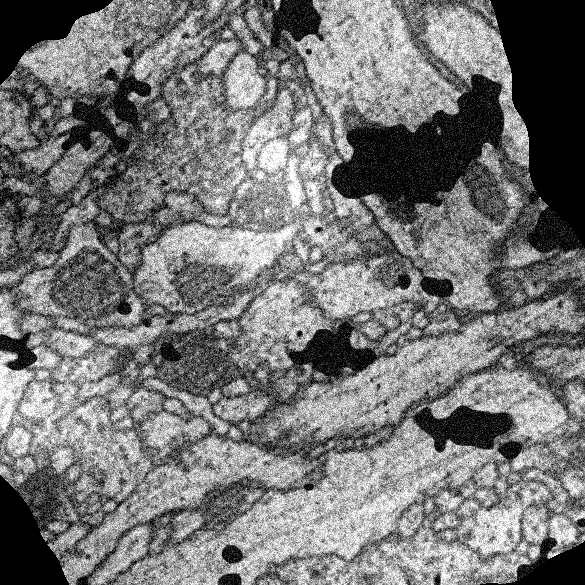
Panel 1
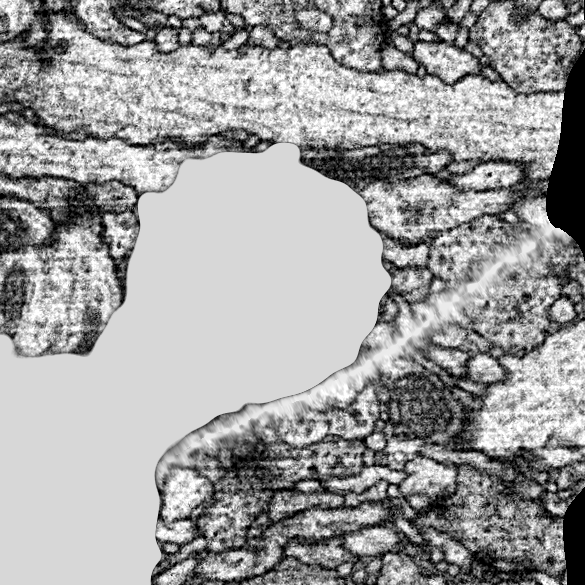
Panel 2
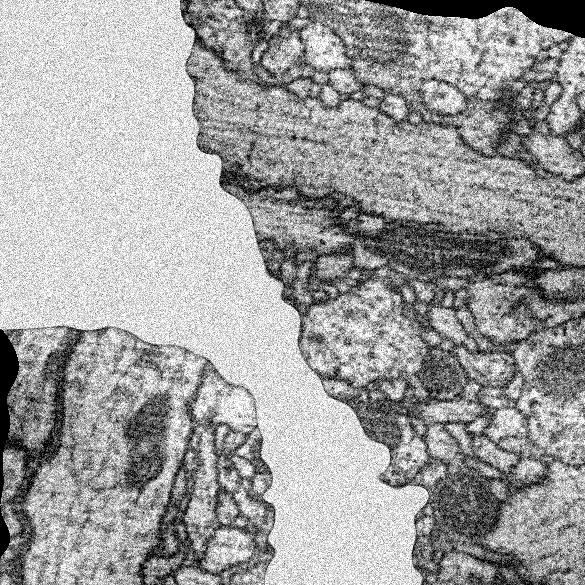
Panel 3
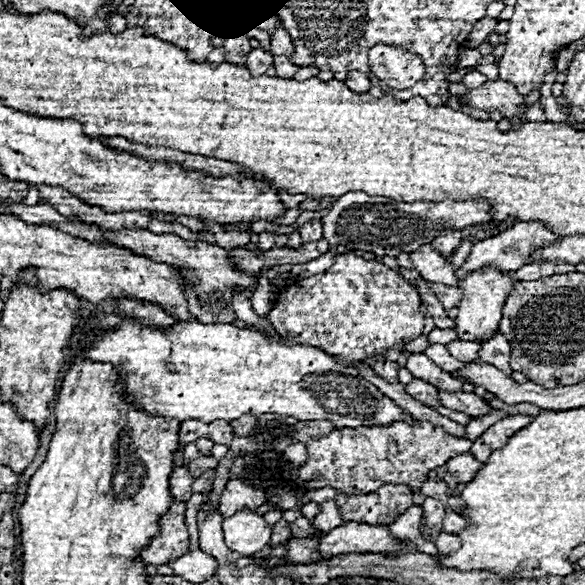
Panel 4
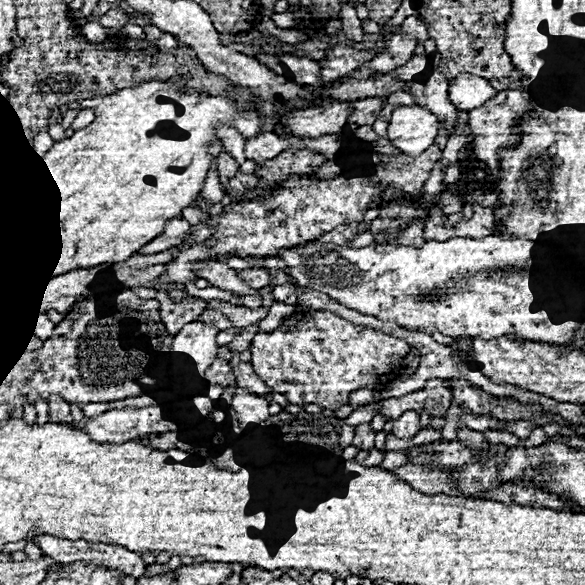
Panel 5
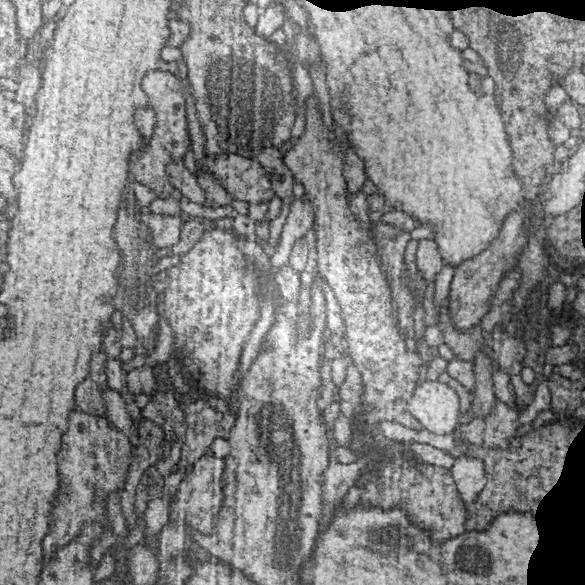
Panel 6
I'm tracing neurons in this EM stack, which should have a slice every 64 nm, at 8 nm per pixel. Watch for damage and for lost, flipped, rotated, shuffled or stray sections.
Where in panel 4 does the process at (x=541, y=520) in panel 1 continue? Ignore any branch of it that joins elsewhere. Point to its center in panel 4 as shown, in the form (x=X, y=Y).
(x=237, y=48)

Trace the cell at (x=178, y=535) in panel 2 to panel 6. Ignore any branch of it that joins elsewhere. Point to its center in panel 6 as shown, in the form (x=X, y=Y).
(x=468, y=473)

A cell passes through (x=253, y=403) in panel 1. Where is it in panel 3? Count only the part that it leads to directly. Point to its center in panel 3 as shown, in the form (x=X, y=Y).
(x=442, y=320)

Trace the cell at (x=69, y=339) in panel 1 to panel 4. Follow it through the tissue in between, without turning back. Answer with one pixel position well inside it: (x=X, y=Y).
(x=471, y=403)

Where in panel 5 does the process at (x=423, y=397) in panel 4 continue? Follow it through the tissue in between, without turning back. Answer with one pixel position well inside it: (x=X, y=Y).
(x=262, y=278)

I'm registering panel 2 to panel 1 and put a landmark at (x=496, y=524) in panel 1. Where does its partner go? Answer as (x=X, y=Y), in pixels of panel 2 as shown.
(x=182, y=0)

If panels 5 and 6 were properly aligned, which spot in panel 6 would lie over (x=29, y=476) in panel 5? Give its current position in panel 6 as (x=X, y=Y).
(x=122, y=1)

